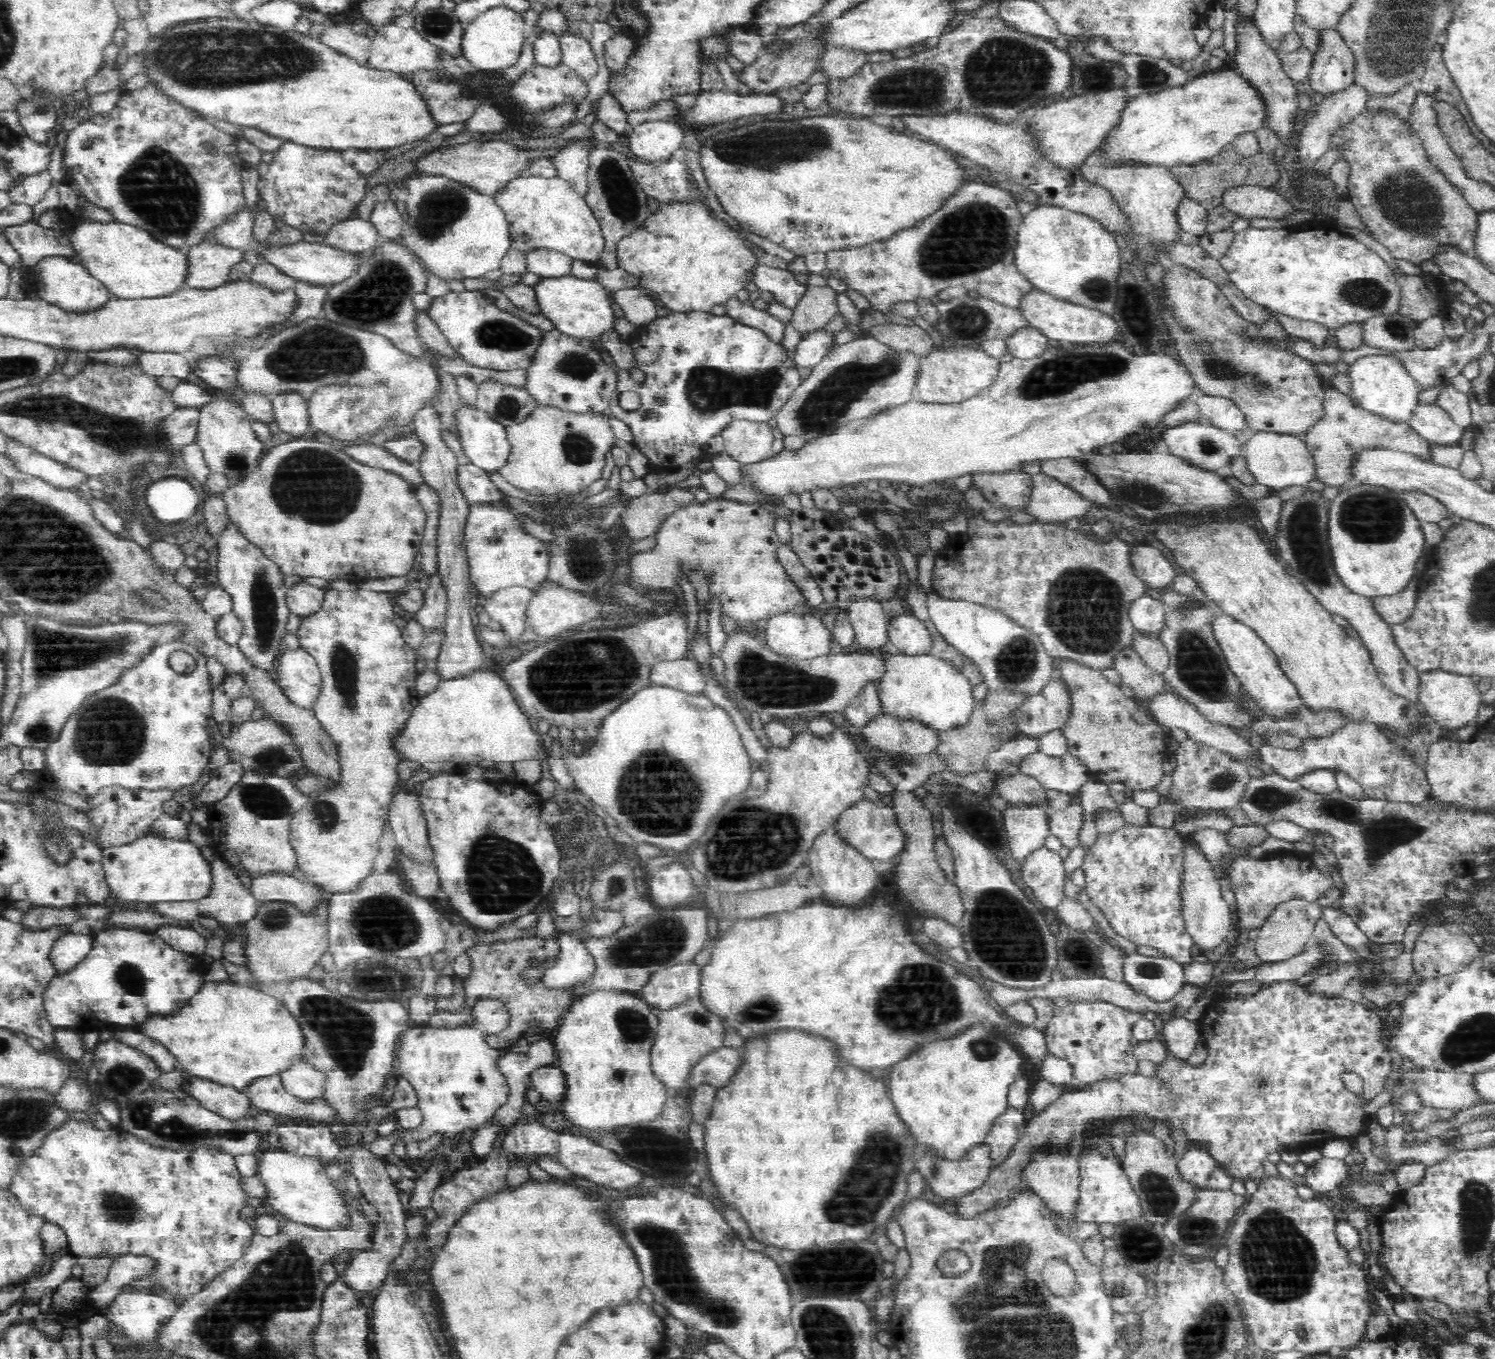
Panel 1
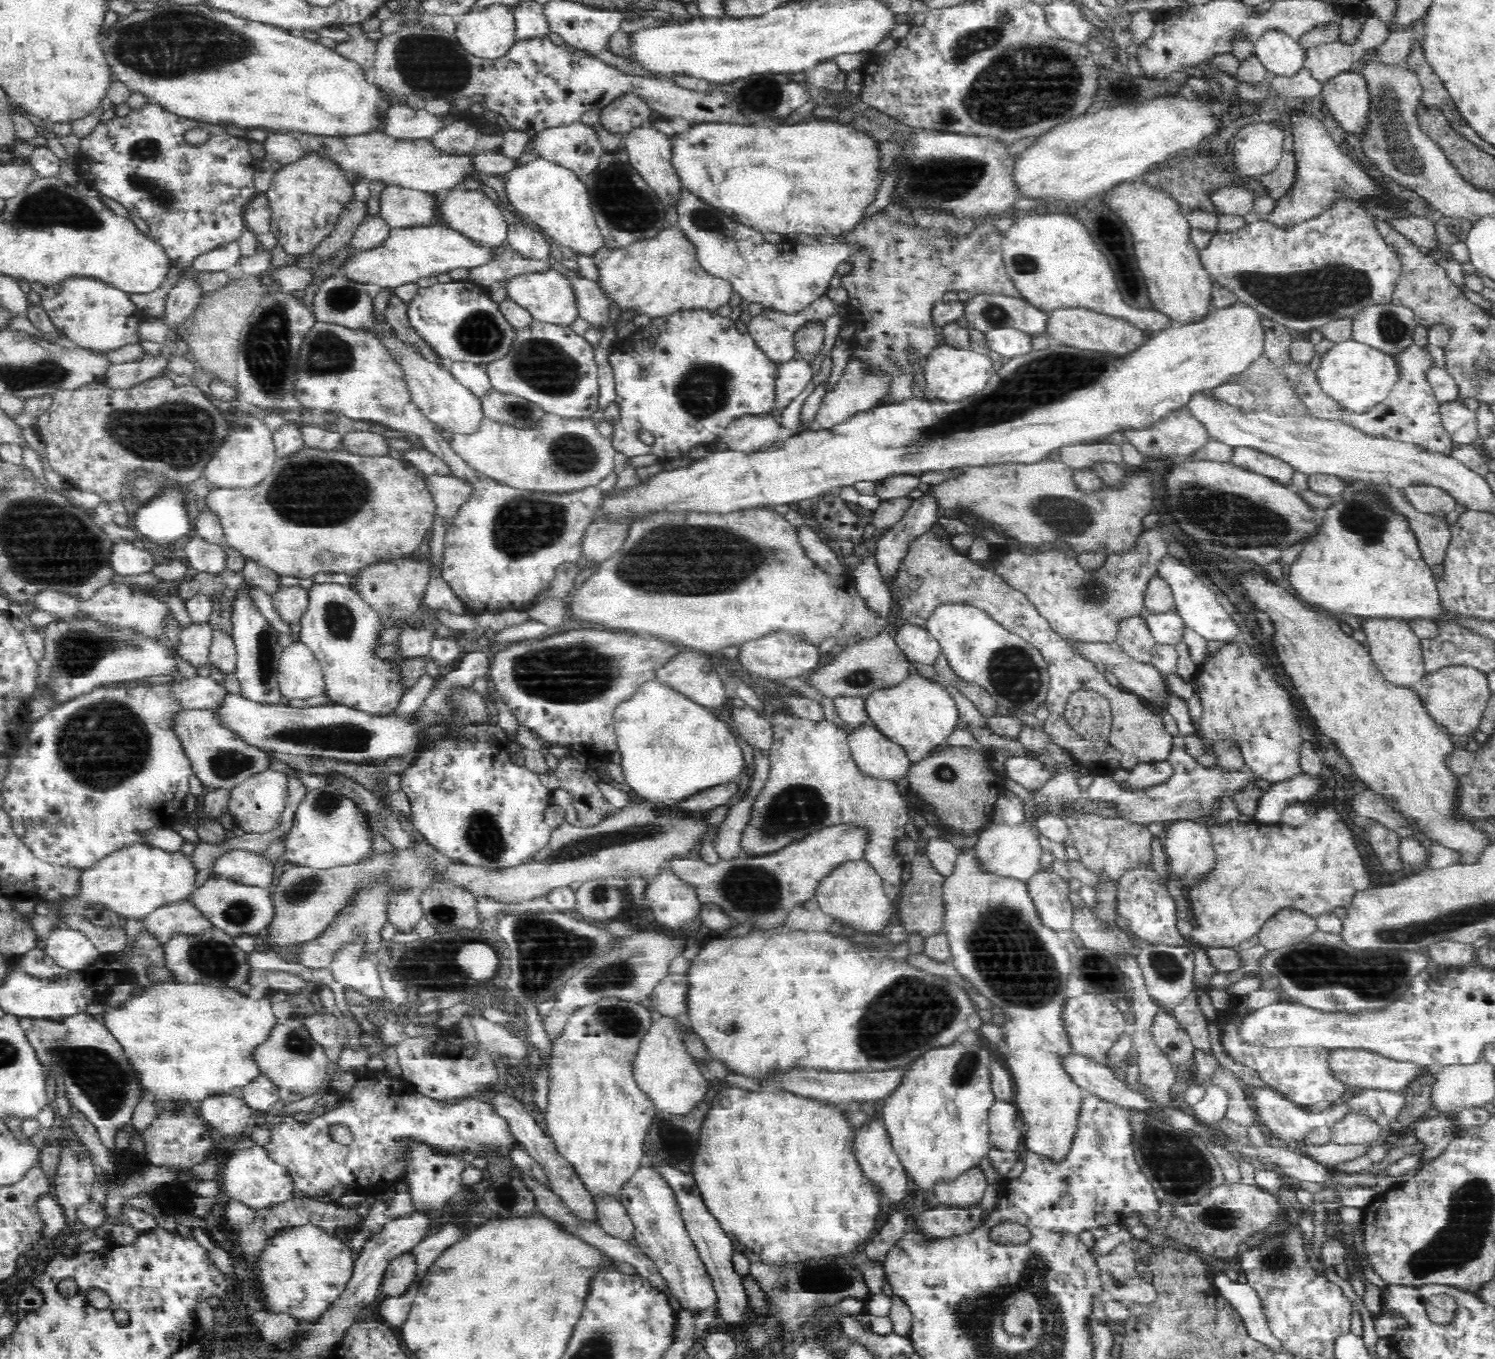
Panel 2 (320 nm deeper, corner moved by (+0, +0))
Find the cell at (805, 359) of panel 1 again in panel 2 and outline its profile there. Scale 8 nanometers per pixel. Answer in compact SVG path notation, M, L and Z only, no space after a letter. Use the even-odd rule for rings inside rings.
M793 359L781 363L776 382L778 409L784 409L791 400L802 395L813 377L814 370L812 370L812 363L810 364L806 360Z

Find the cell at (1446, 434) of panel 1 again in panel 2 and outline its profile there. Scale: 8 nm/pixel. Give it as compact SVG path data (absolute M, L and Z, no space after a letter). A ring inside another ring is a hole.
M1462 402L1440 404L1439 414L1443 430L1453 443L1472 444L1479 437L1475 412Z

